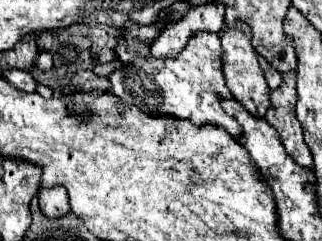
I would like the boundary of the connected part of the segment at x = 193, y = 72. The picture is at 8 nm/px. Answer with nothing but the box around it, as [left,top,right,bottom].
[109,32,241,138]

